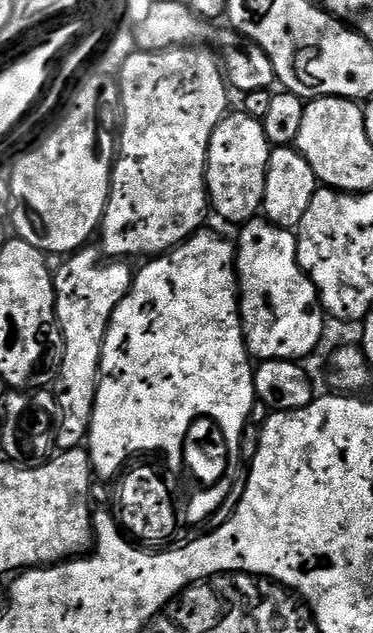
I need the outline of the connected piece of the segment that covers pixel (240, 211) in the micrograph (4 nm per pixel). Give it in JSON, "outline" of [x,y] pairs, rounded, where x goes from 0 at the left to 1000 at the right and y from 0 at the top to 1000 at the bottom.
{"outline":[[[649,174],[622,175],[598,185],[598,191],[571,205],[560,237],[555,239],[555,306],[563,327],[598,348],[611,348],[627,357],[649,357],[665,348],[681,348],[697,340],[710,306],[710,275],[721,262],[729,229],[716,221],[705,204],[705,191],[670,183]]]}

